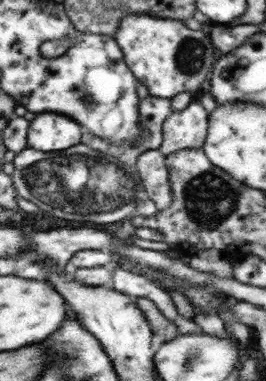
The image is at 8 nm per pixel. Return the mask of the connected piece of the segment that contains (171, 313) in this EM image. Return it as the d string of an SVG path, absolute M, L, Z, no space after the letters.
M113 265L112 281L114 288L123 294L152 300L159 308L160 313L176 326L177 334L198 333L200 331L192 319L186 319L177 314L175 302L168 291L146 276L133 274L129 270L123 270L123 268Z

